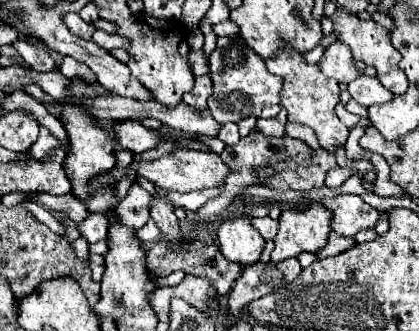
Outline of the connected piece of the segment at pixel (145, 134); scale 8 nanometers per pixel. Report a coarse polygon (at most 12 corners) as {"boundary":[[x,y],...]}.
{"boundary":[[137,120],[117,124],[115,136],[123,148],[139,154],[161,144],[157,132]]}

